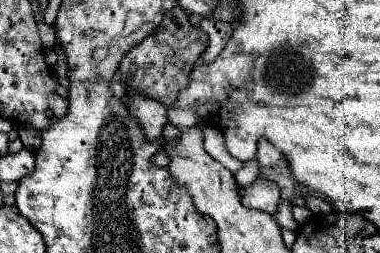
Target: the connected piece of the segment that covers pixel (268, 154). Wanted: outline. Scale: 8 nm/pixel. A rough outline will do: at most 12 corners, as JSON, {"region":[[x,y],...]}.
{"region":[[259,139],[257,161],[261,167],[273,167],[281,151],[269,139]]}

